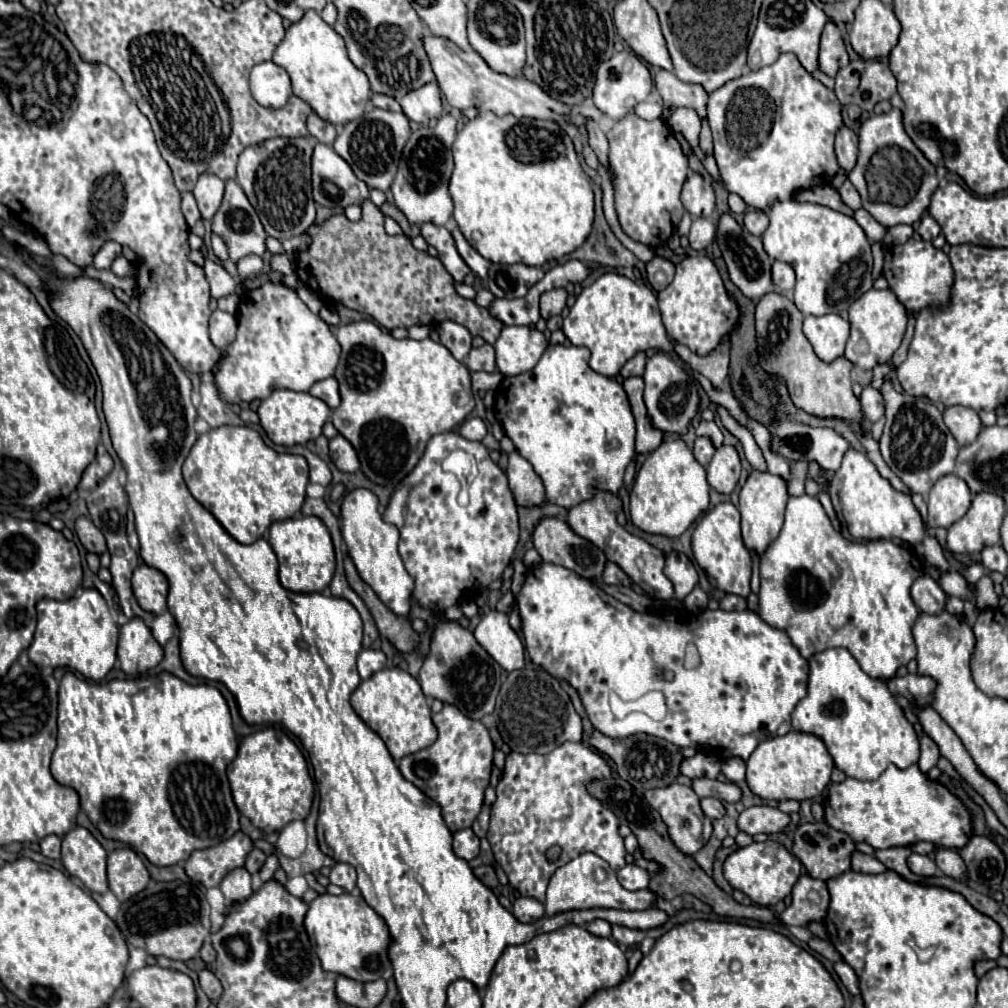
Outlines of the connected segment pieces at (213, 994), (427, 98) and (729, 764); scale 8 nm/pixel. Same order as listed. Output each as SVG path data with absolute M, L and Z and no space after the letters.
M203 969L203 971L199 973L199 985L201 985L201 989L205 991L205 995L207 995L213 1003L215 1003L215 1001L221 997L221 993L223 993L219 979L217 979L209 969Z
M435 81L409 91L403 99L401 99L401 109L403 113L417 123L429 123L431 119L441 117L441 91L439 85Z
M731 757L731 759L727 759L727 761L723 763L721 771L723 771L723 775L725 775L729 781L739 783L739 781L745 779L745 761L739 759L739 757Z

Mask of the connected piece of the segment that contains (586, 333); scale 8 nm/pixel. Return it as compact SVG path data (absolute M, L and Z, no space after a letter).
M603 273L579 293L563 321L563 333L575 347L587 347L591 351L589 367L593 371L609 377L617 375L631 357L647 349L665 351L677 361L673 341L661 323L655 291L619 273Z

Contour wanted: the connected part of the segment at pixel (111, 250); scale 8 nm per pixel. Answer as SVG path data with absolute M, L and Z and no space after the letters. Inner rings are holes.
M107 241L107 243L99 249L99 253L95 255L93 267L99 269L99 271L101 271L101 269L109 269L117 255L121 255L121 245L115 243L115 241Z

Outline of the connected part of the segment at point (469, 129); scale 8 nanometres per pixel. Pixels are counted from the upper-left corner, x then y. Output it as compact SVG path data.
M491 111L479 113L475 119L467 121L455 137L449 195L455 205L453 219L463 237L491 263L527 263L541 267L547 261L573 253L591 233L593 191L589 175L581 169L573 141L559 123L519 119L513 115L497 117Z

